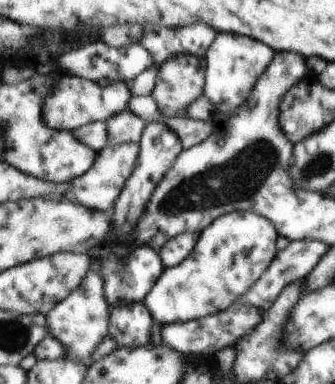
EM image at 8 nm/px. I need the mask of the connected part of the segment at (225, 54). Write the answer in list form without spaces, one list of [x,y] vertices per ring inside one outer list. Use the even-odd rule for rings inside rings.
[[[218,34],[204,54],[205,94],[215,104],[217,117],[231,115],[248,98],[252,87],[274,58],[274,52],[262,42],[246,36]]]

